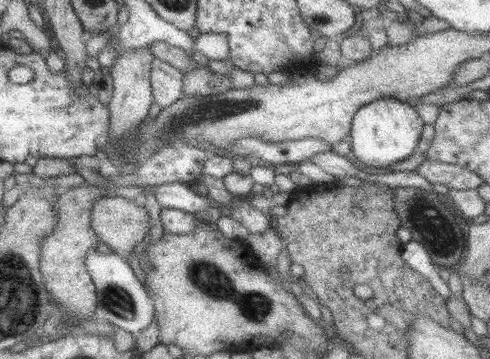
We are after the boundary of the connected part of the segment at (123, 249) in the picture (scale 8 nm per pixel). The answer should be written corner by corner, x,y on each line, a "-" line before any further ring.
119,195
99,198
94,203
91,225
99,240
124,259
127,259
134,247
144,240
144,236
149,233
151,228
150,215
142,200
127,199

